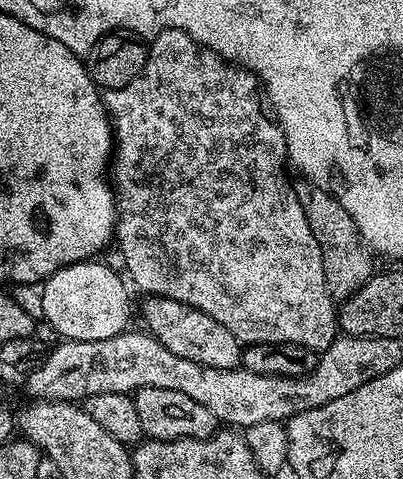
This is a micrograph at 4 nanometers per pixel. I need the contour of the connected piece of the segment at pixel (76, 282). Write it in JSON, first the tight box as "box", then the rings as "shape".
{"box":[42,259,131,340],"shape":[[[98,259],[80,260],[58,268],[42,281],[44,307],[42,319],[57,330],[63,340],[104,340],[128,331],[127,319],[131,316],[131,296],[127,293],[129,284],[116,269]]]}

